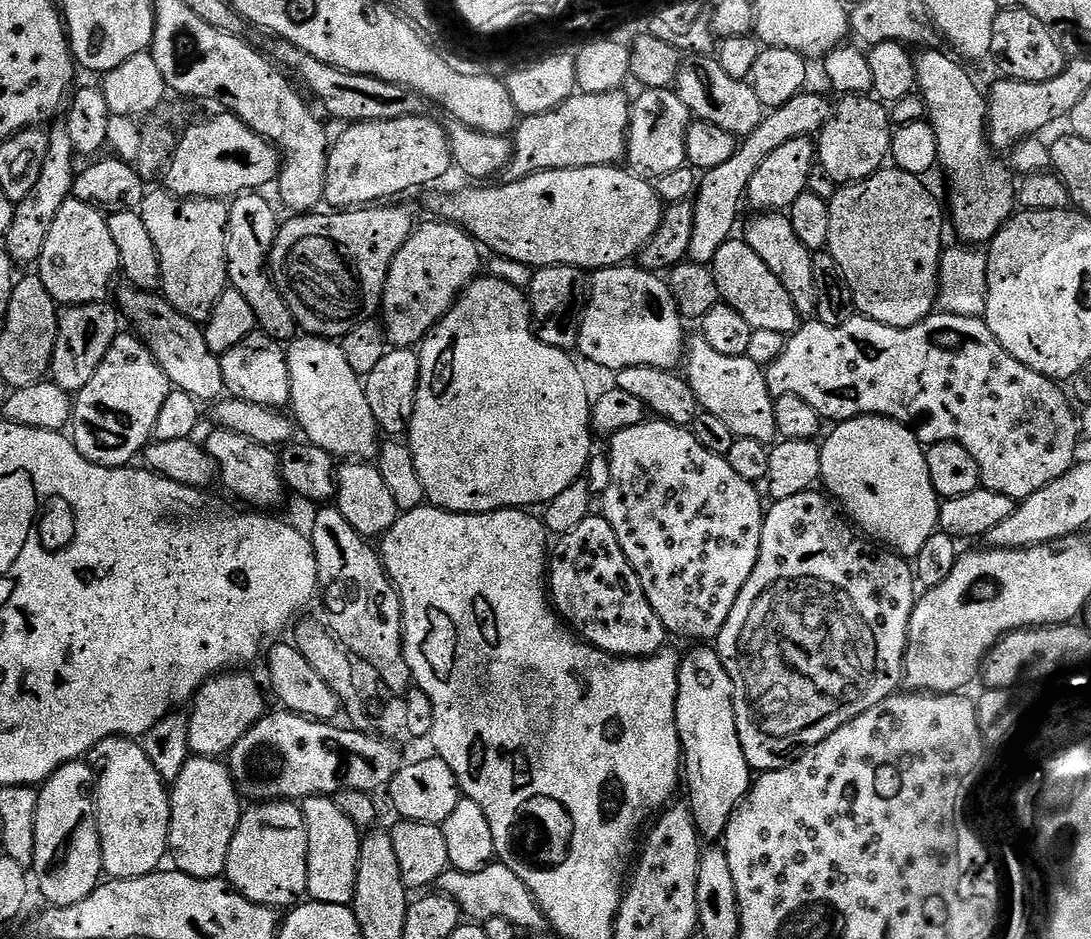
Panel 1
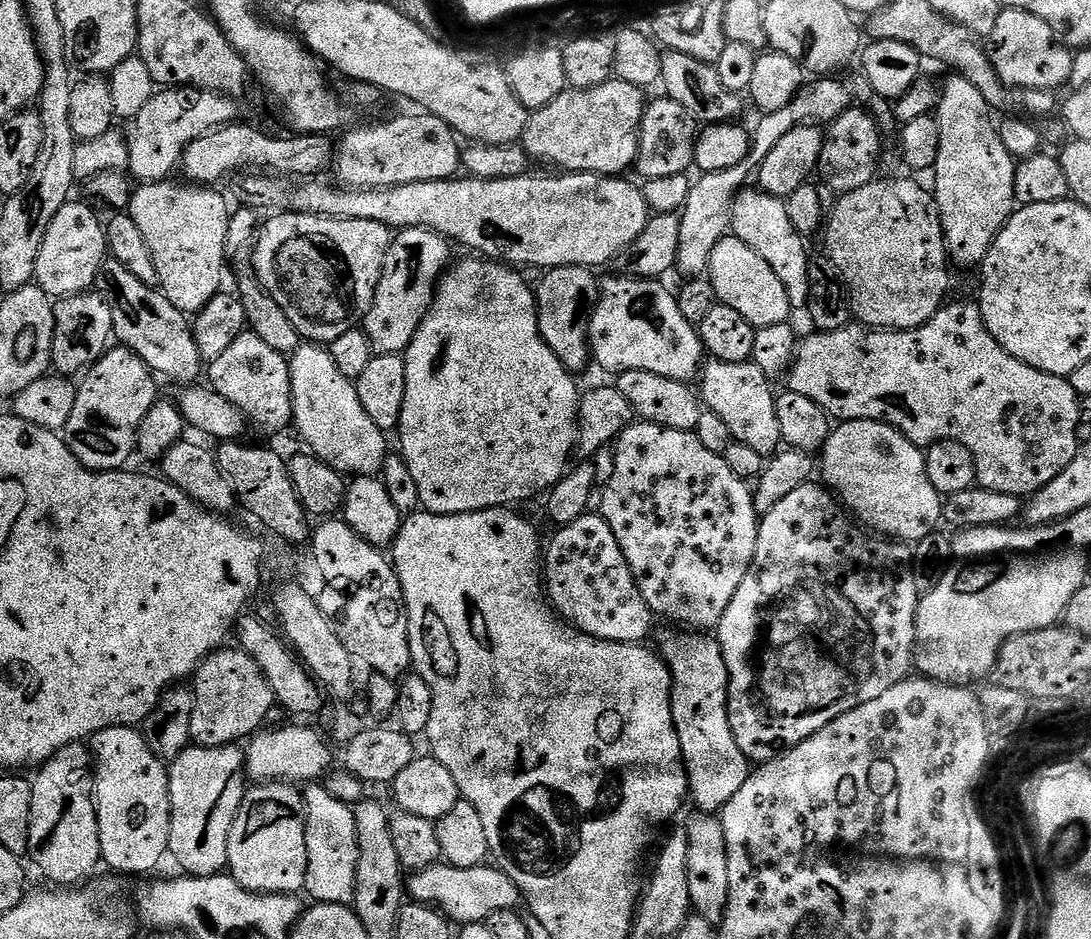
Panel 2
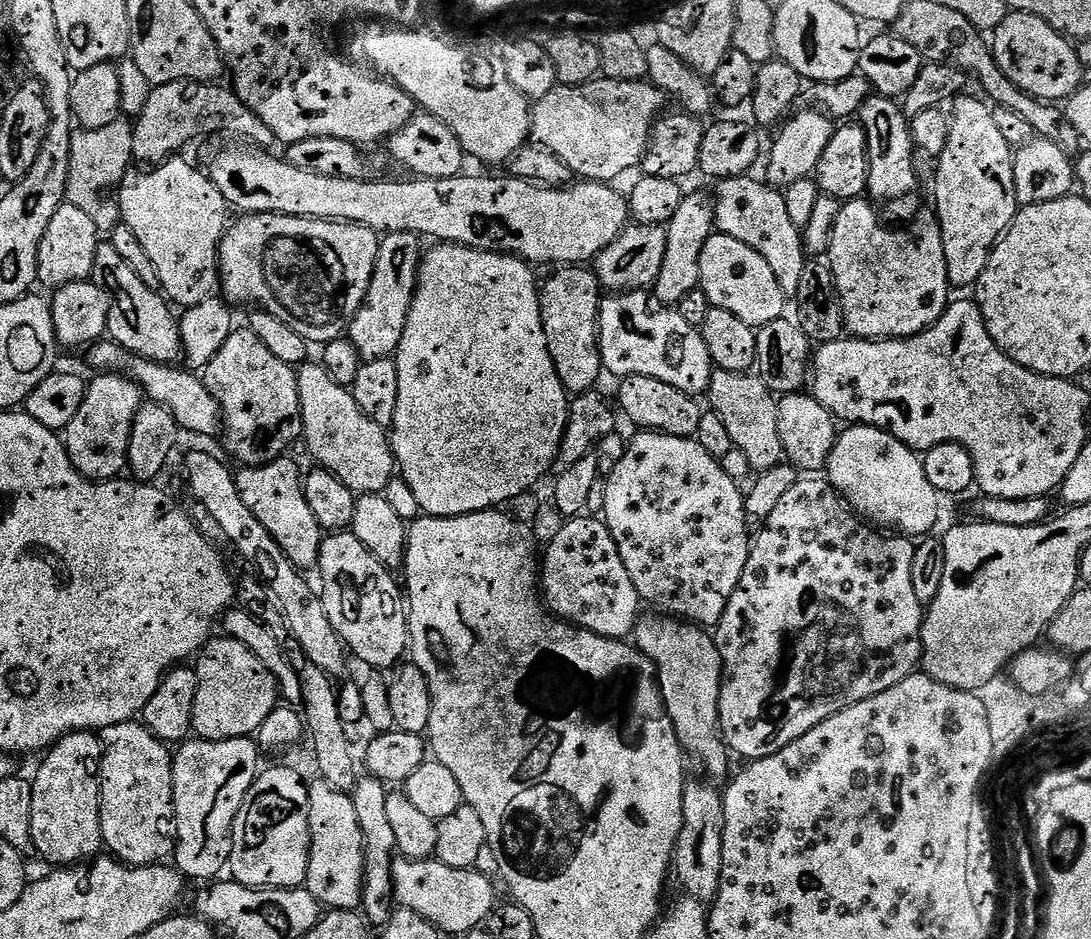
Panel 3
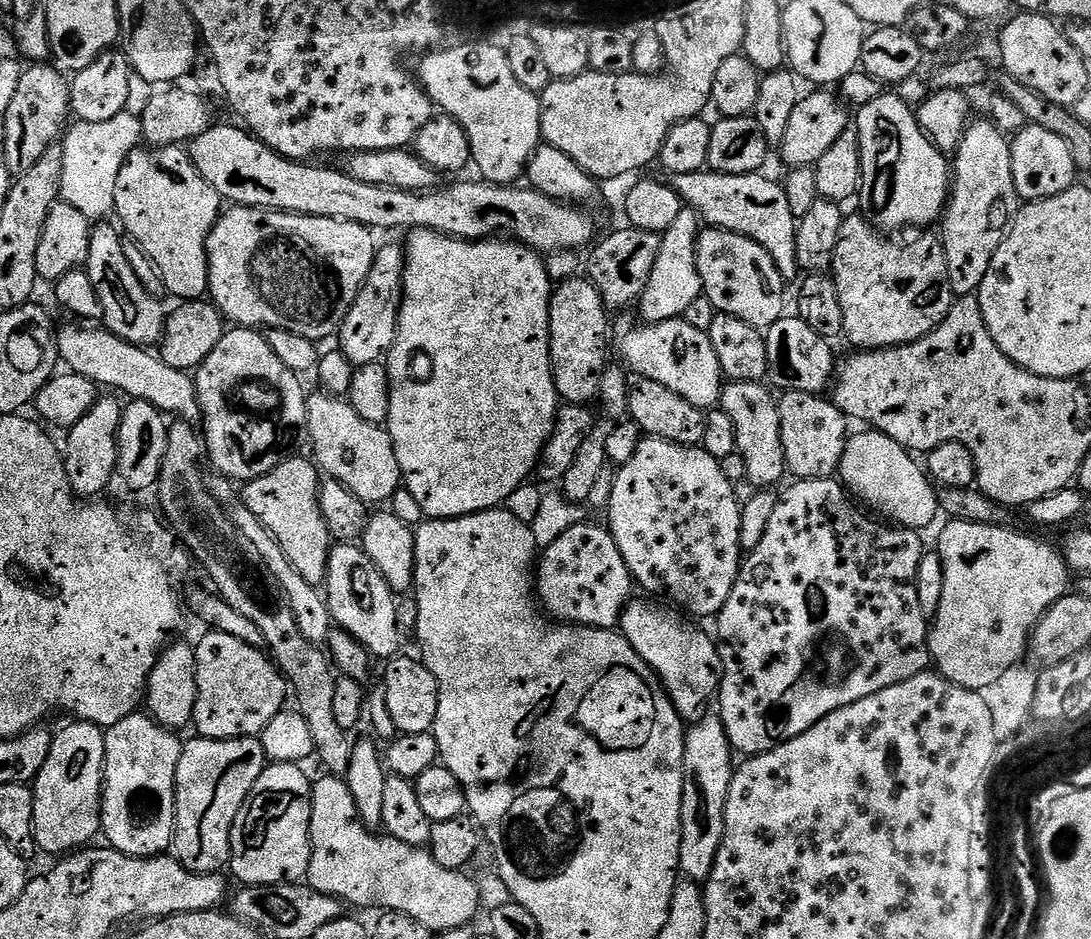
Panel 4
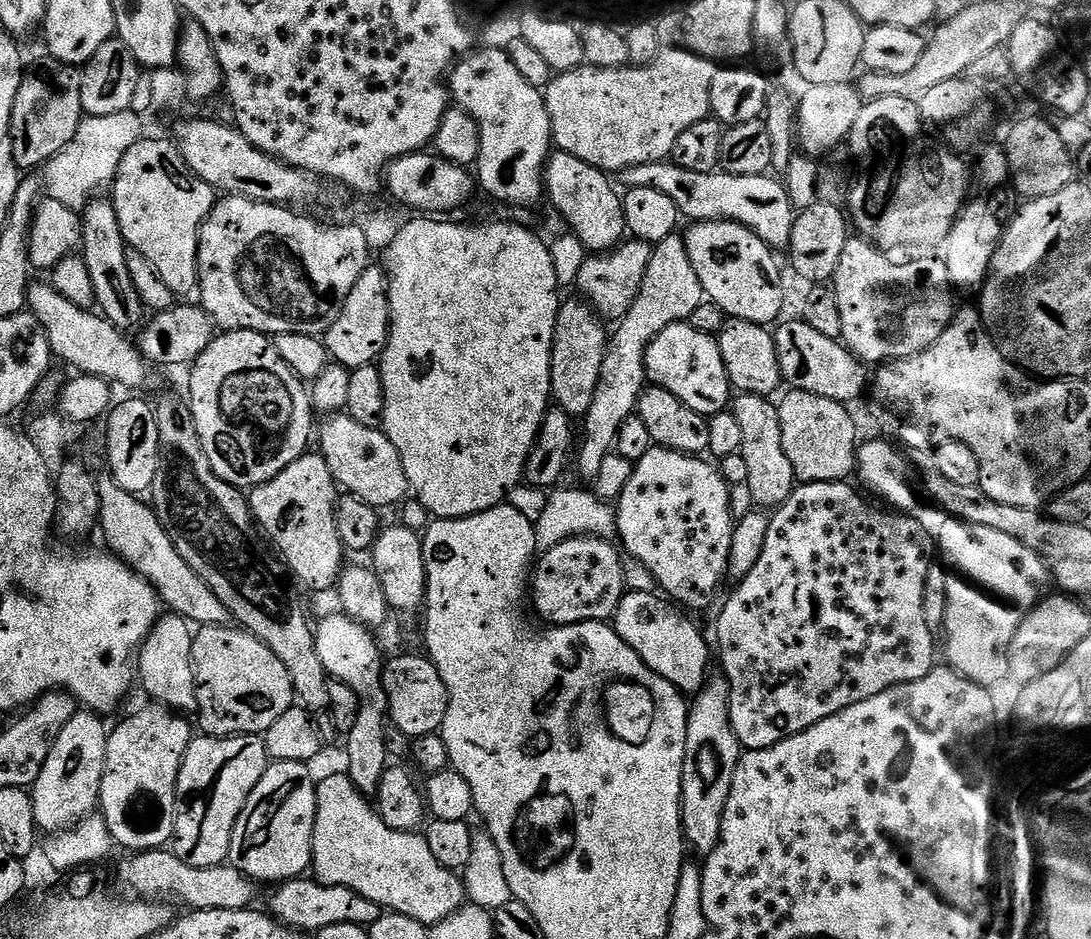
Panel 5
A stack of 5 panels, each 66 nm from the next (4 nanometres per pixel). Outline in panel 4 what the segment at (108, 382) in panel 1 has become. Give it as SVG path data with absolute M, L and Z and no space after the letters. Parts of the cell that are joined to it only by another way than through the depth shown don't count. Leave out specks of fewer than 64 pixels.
M104 394L99 397L96 401L96 405L88 411L86 418L82 418L82 422L78 422L74 427L67 429L66 436L68 436L68 441L62 444L62 455L64 457L64 479L70 482L73 493L80 498L96 498L100 491L111 482L112 476L114 480L114 473L117 471L120 462L120 413L122 411L121 401L116 401L117 397L112 394Z

